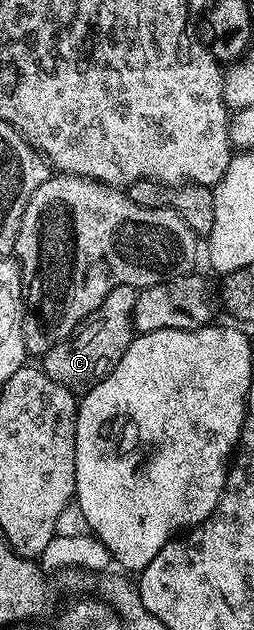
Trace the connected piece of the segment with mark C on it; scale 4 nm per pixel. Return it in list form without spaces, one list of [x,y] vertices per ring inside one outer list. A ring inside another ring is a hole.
[[[115,286],[101,300],[97,309],[83,321],[83,325],[71,337],[63,342],[58,342],[49,352],[42,355],[41,369],[57,380],[72,392],[86,392],[92,390],[98,382],[105,380],[109,372],[125,356],[133,337],[131,317],[137,290],[133,286]]]

